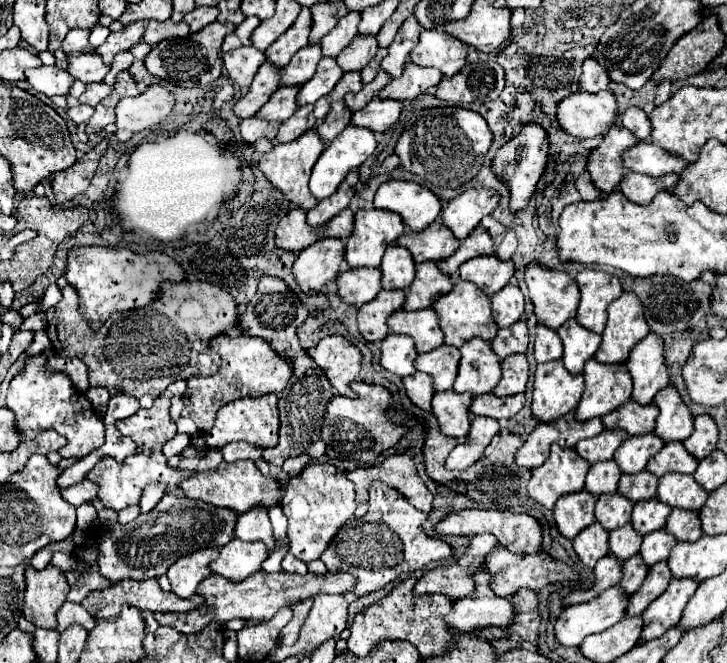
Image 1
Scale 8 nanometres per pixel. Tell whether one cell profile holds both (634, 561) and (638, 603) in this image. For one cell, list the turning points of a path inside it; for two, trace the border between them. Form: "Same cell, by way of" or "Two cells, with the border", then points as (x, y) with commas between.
Two cells, with the border (631, 594), (634, 594), (642, 586), (642, 583), (644, 582), (644, 579), (646, 578), (646, 575), (648, 574), (650, 567)

